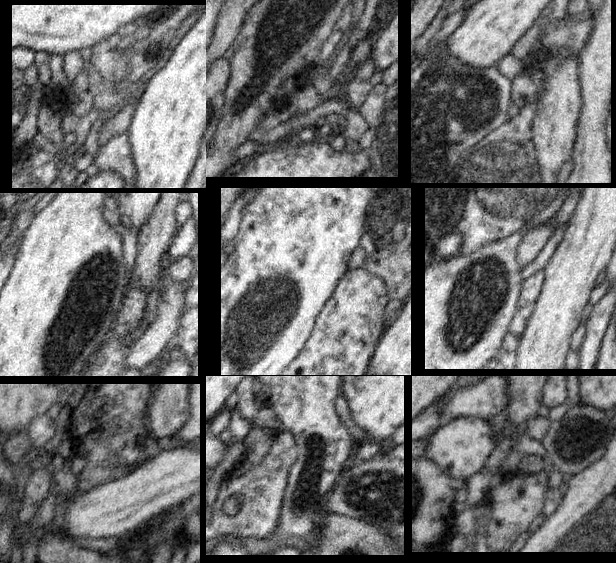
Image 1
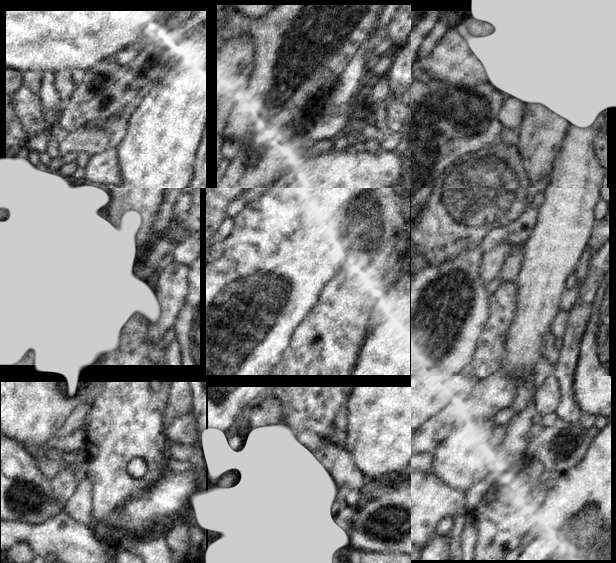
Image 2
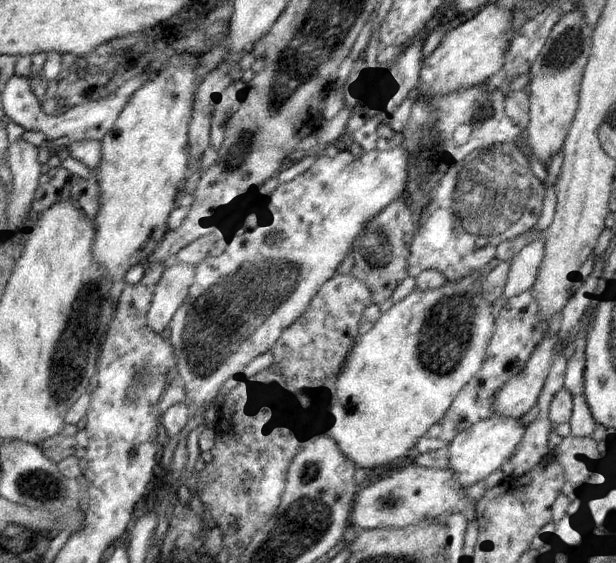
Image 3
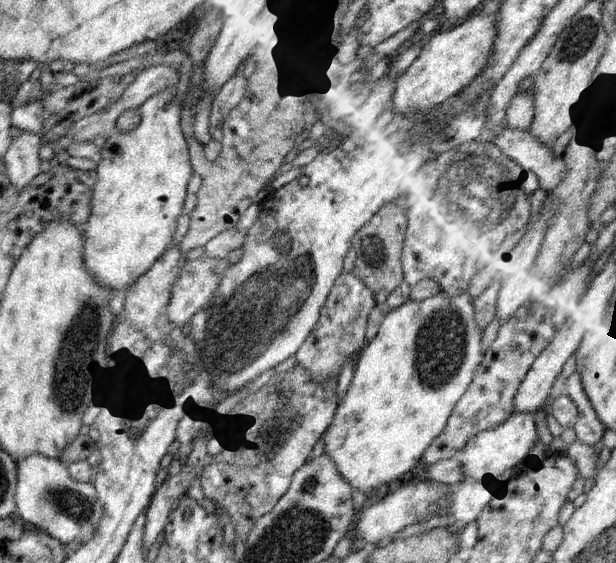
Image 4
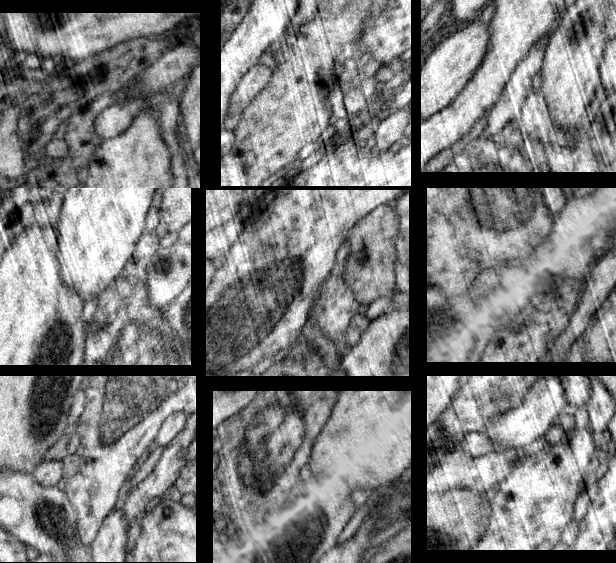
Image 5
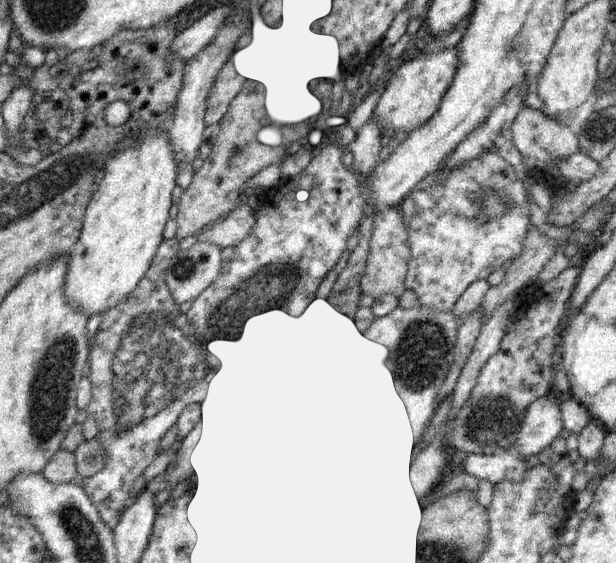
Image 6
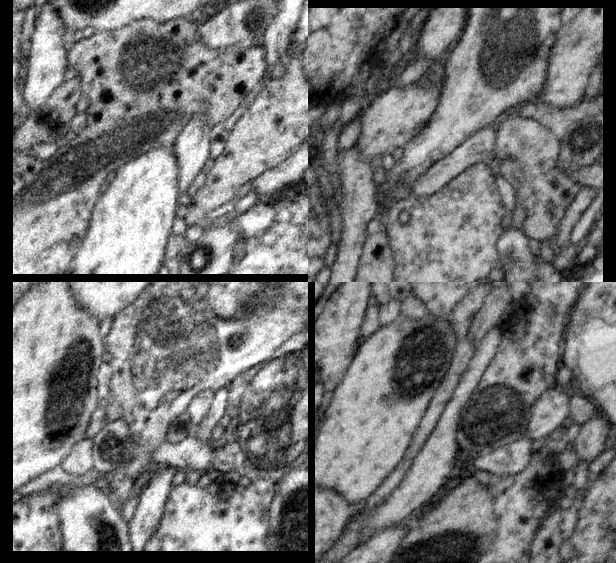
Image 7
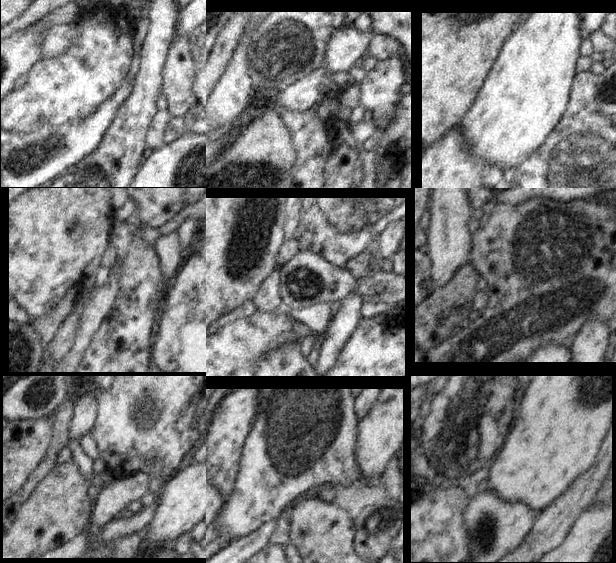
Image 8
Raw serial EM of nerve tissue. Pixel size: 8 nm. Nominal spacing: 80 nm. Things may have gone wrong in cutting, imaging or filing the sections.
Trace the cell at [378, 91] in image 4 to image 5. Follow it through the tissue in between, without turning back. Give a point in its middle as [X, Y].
[389, 131]

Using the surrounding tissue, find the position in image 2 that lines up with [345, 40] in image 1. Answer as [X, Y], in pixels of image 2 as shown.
[371, 50]

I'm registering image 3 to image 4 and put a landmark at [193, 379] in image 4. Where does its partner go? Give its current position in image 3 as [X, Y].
[175, 373]

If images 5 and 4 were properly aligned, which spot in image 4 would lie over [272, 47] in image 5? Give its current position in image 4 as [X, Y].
[248, 56]

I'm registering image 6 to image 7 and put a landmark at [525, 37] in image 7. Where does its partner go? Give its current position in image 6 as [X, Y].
[529, 31]

